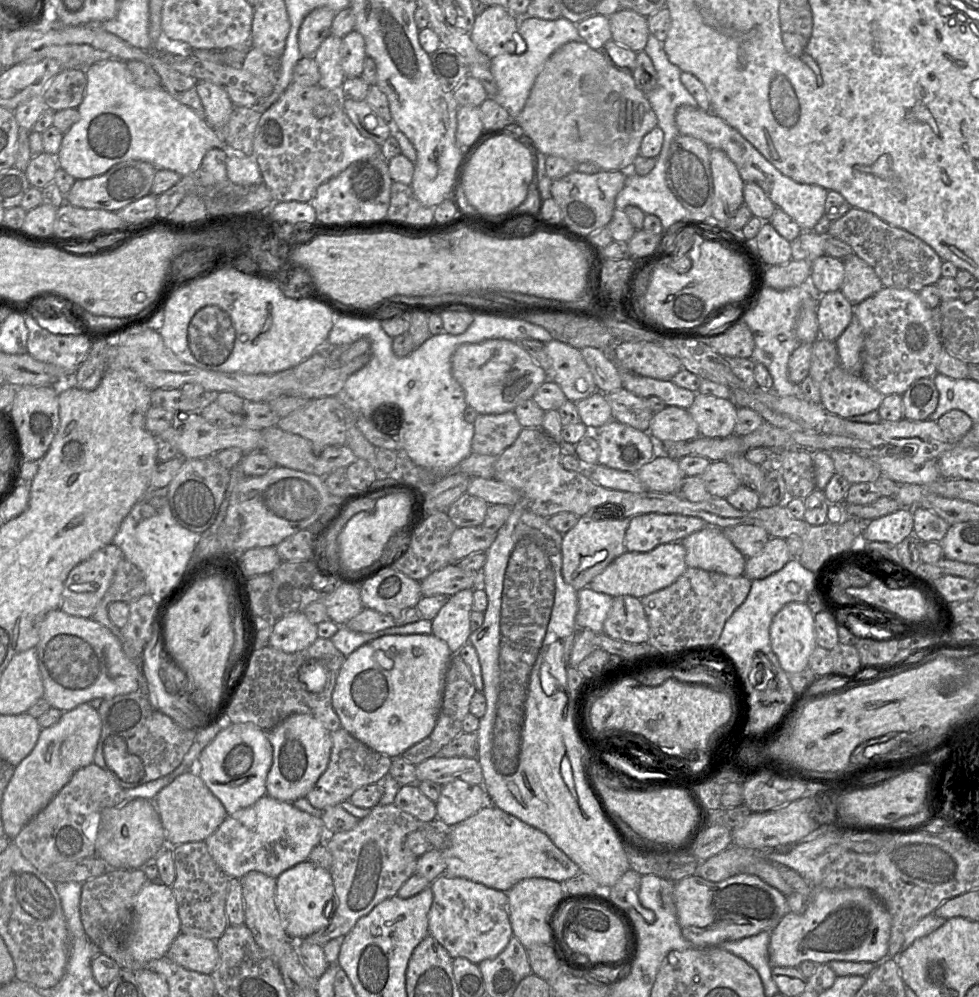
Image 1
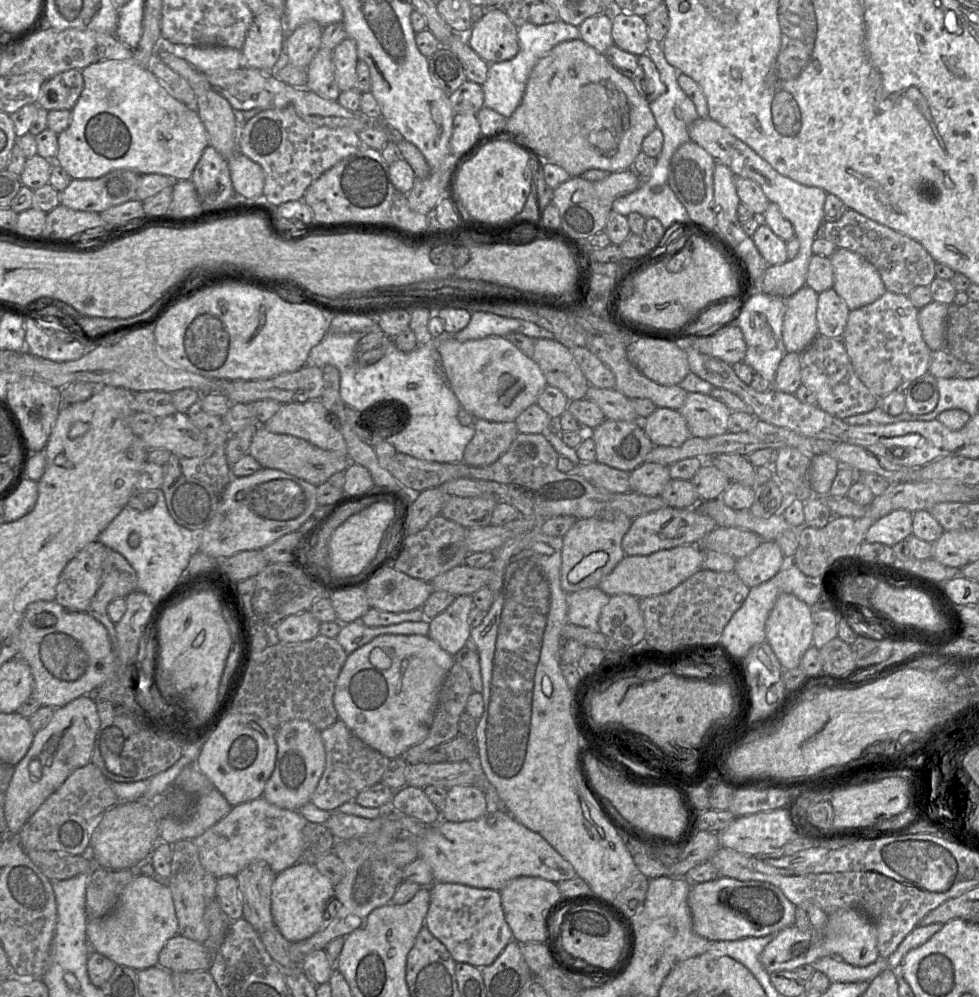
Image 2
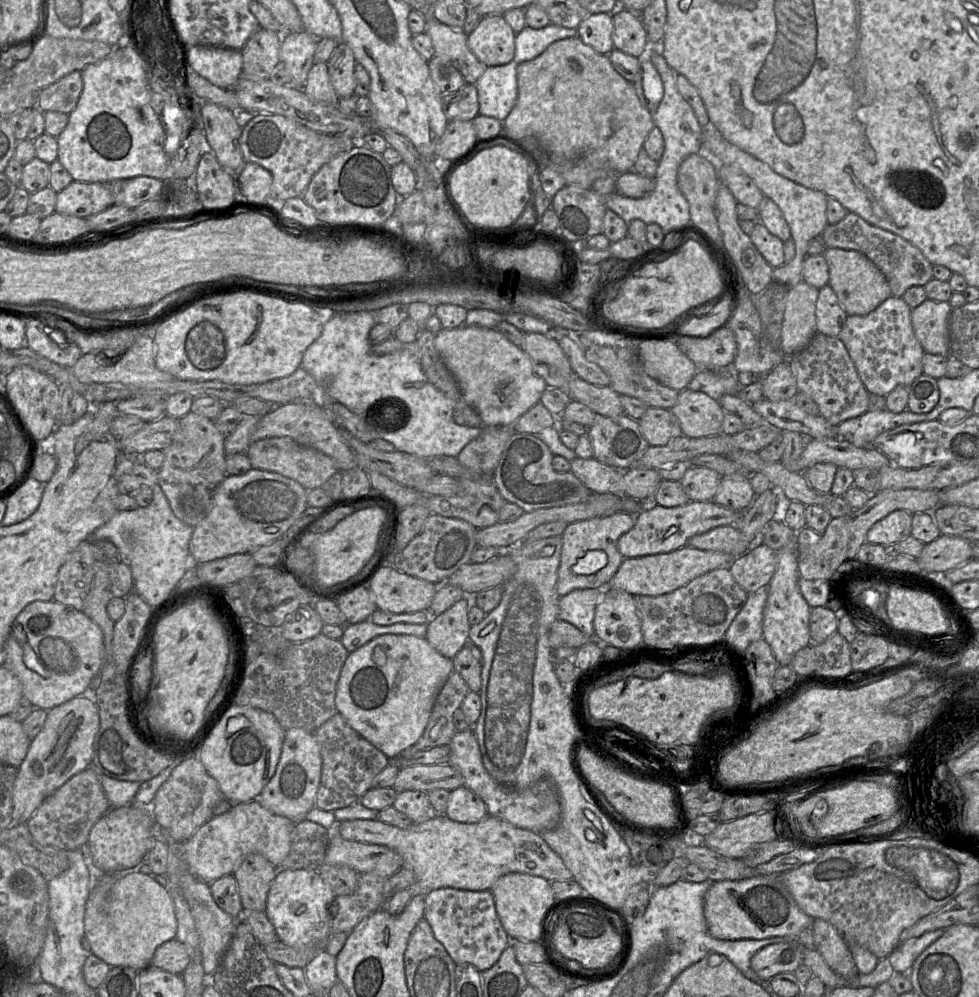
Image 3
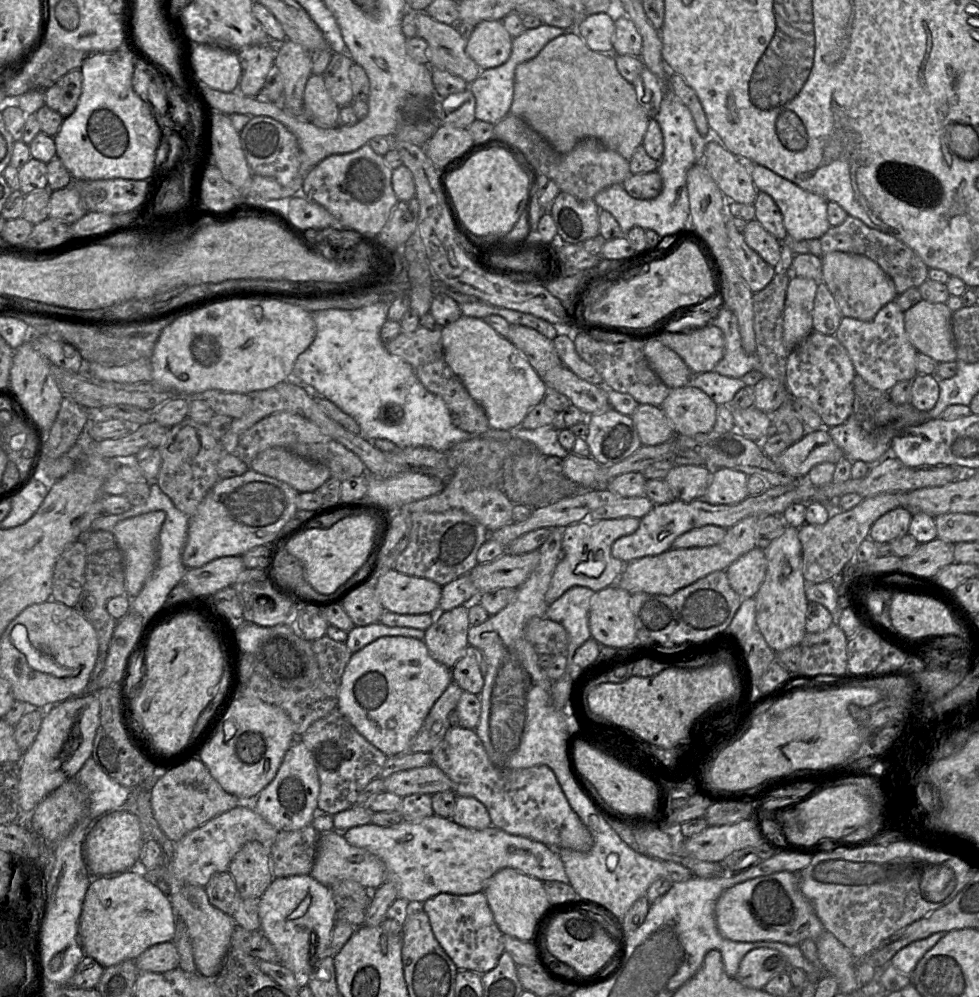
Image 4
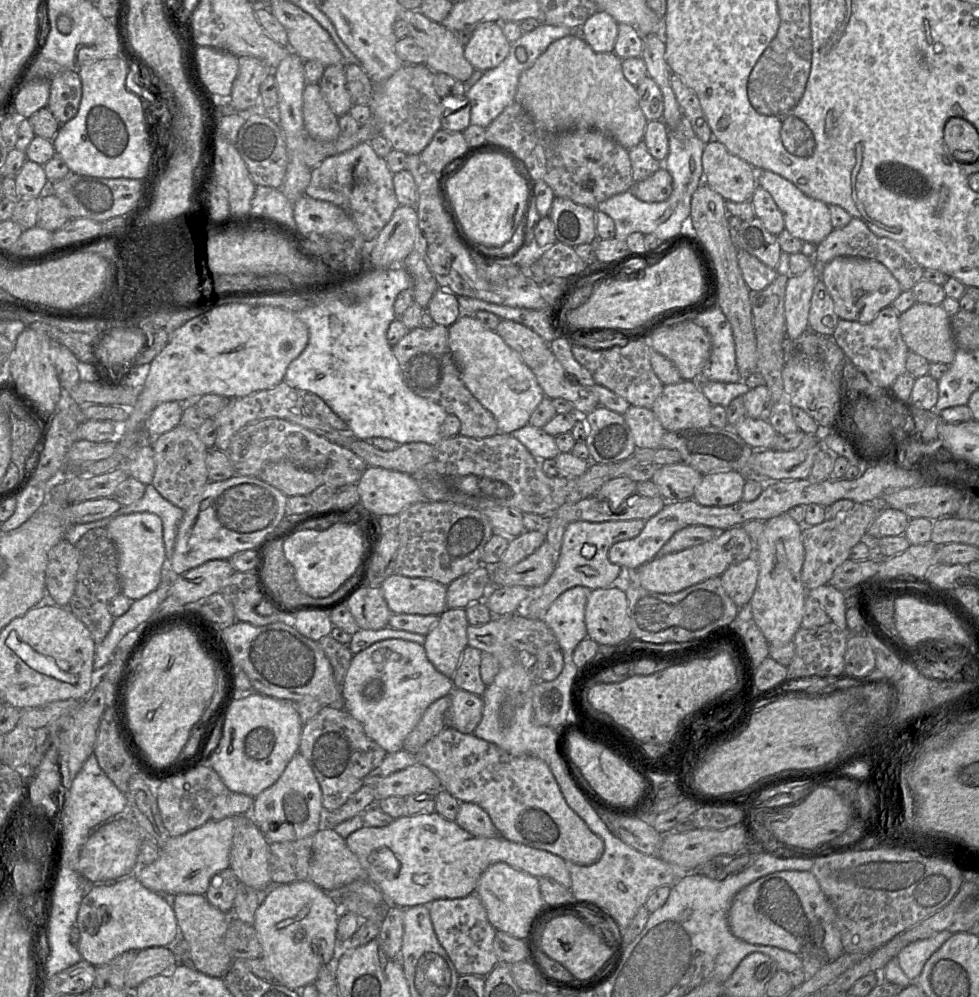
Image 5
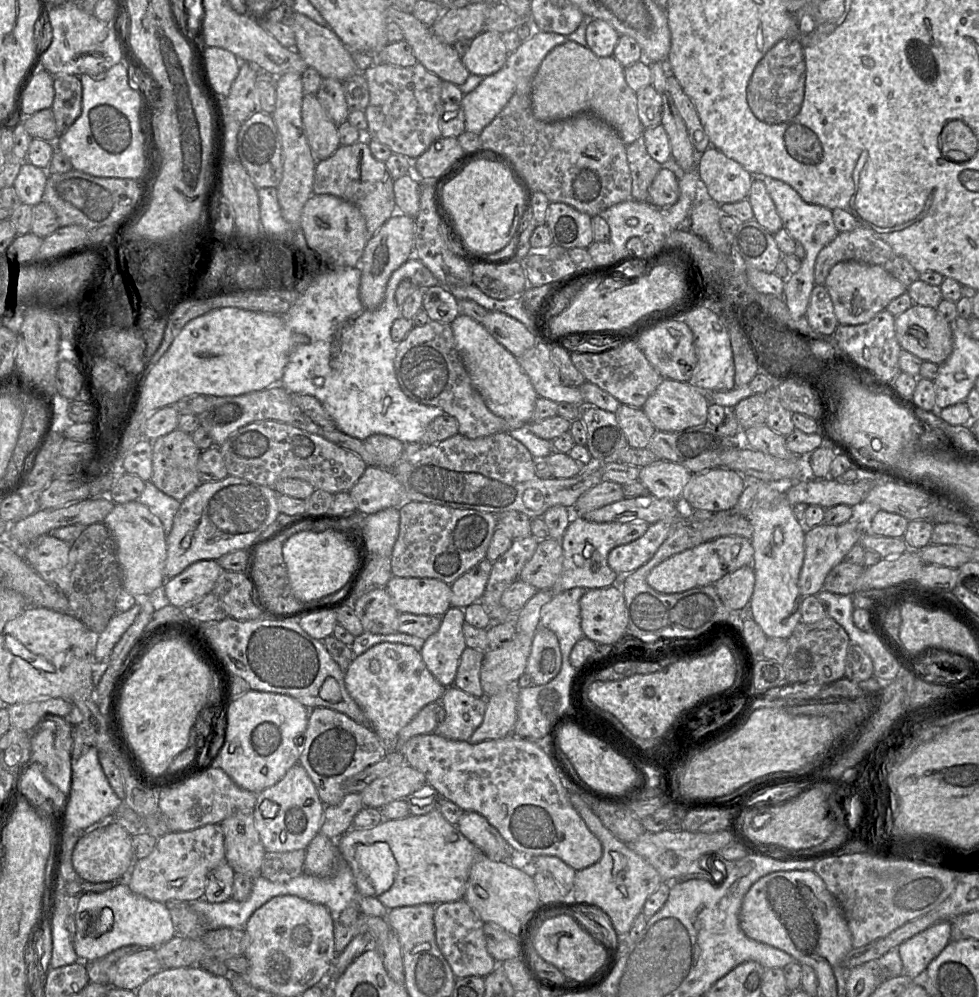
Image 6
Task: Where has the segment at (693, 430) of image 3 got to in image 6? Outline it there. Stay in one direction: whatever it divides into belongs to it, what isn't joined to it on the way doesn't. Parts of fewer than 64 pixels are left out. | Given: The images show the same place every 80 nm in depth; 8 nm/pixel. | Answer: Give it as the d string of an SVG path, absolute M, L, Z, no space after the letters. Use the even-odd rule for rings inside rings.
M663 378L642 410L656 430L674 432L706 424L709 404L707 393L700 391L692 383Z

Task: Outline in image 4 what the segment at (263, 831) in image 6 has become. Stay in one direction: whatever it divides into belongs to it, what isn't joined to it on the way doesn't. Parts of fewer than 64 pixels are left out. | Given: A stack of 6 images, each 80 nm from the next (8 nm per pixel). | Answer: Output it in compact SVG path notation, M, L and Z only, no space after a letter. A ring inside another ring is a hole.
M296 737L272 782L261 790L253 802L238 807L252 808L279 832L298 830L310 825L319 811L319 791L320 783L314 757L305 744Z

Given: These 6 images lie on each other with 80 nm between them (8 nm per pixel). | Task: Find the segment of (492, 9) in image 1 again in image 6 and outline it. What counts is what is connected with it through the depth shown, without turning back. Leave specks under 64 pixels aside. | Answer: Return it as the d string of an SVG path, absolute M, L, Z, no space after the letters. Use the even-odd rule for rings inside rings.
M483 30L471 40L462 62L470 74L486 77L502 68L508 54L500 33Z

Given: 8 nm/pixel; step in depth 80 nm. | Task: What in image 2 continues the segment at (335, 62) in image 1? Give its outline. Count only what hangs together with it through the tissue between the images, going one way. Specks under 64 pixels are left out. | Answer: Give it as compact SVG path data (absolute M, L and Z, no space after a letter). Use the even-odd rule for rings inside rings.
M319 48L307 68L307 76L306 88L324 99L337 101L341 91L336 81L331 50Z

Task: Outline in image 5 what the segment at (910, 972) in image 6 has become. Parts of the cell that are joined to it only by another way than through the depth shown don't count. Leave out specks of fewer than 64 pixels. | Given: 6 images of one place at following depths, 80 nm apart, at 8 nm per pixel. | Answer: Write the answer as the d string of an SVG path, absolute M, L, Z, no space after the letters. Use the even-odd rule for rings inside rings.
M944 930L927 939L917 940L904 947L897 955L897 959L900 968L906 976L910 980L916 981L921 974L926 961L952 935L953 933Z

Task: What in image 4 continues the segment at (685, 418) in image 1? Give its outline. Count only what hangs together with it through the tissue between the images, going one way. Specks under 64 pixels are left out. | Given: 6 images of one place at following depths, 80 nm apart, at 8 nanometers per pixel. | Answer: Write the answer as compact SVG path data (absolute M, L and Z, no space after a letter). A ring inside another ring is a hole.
M639 404L630 416L644 446L654 446L671 440L675 433L659 406Z

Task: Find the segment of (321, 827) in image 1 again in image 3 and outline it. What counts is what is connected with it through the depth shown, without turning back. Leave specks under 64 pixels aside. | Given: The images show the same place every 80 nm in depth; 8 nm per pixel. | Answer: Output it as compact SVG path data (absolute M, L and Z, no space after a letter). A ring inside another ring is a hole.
M257 800L233 804L227 813L214 816L185 842L186 860L190 872L206 883L225 875L233 875L243 859L252 853L263 855L276 868L280 868L291 847L291 834L295 822L276 815Z

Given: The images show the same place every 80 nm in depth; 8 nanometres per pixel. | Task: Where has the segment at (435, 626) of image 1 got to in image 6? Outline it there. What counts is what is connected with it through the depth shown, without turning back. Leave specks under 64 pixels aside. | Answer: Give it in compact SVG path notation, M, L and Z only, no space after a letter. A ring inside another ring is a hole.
M451 606L441 617L438 631L425 640L421 650L422 659L428 670L446 688L454 684L460 657L467 647L462 630L464 623L464 610Z

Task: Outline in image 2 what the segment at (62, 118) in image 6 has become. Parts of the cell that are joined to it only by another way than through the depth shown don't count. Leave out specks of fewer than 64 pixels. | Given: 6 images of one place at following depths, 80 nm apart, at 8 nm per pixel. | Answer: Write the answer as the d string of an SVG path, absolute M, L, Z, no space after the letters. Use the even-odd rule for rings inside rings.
M70 69L48 79L37 105L47 111L72 110L84 88L82 70Z

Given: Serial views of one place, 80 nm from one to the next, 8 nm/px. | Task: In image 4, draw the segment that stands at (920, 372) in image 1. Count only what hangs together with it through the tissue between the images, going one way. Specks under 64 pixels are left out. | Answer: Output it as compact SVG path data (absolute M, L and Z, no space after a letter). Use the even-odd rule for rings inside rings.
M895 300L884 305L871 321L843 316L835 337L847 350L856 374L874 389L889 392L897 382L913 380L918 374L917 350L907 337L904 312Z

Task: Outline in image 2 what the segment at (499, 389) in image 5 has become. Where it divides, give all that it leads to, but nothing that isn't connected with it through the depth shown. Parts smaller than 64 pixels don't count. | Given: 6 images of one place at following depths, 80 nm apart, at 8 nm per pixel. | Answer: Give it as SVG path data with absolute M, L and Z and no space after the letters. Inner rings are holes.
M444 331L444 336L441 338L435 339L437 341L437 351L440 355L440 363L445 372L445 380L448 385L456 395L460 405L462 408L468 410L472 413L476 419L484 419L487 421L494 422L511 422L515 421L515 419L530 405L535 404L539 394L547 385L545 376L543 375L540 367L537 363L523 352L521 352L512 342L510 342L505 336L488 336L482 339L475 340L467 340L464 342L460 342L455 340L452 337L446 337L446 332Z

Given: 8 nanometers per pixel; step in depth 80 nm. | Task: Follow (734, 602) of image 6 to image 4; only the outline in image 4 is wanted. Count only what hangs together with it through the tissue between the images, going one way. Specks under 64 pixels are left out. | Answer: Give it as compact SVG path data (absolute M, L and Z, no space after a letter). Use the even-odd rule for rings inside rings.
M755 547L734 561L725 572L732 589L746 599L755 597L765 579L766 570L764 550Z

